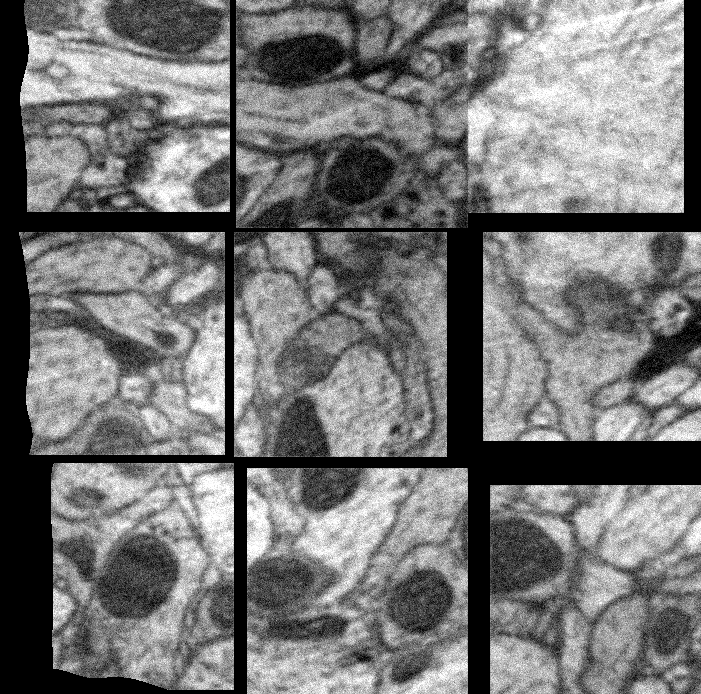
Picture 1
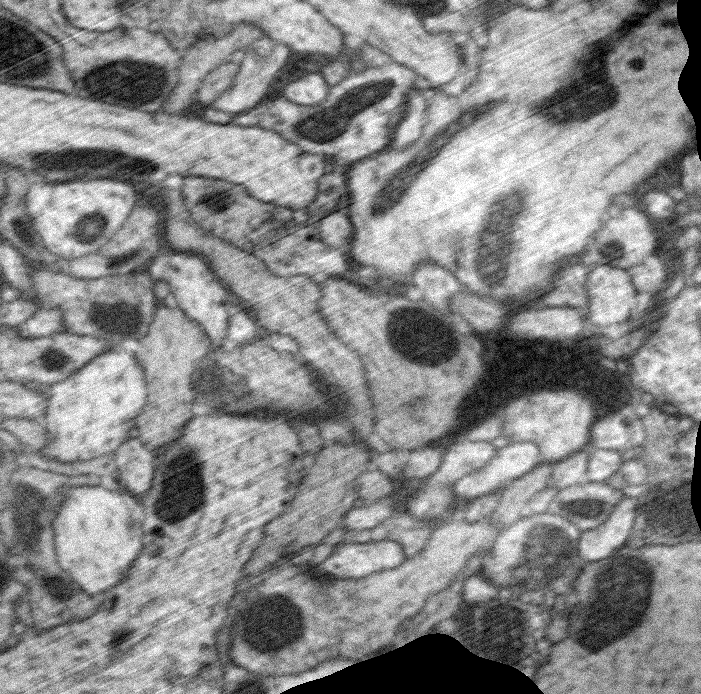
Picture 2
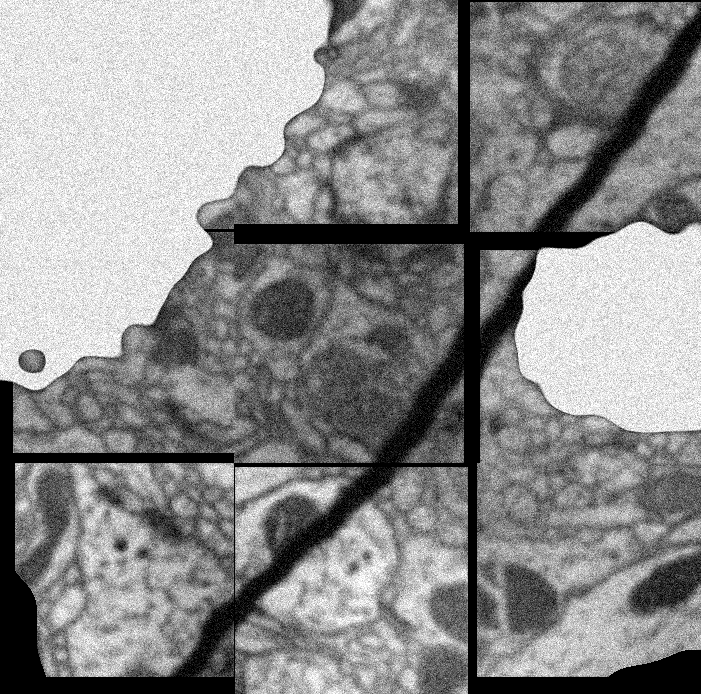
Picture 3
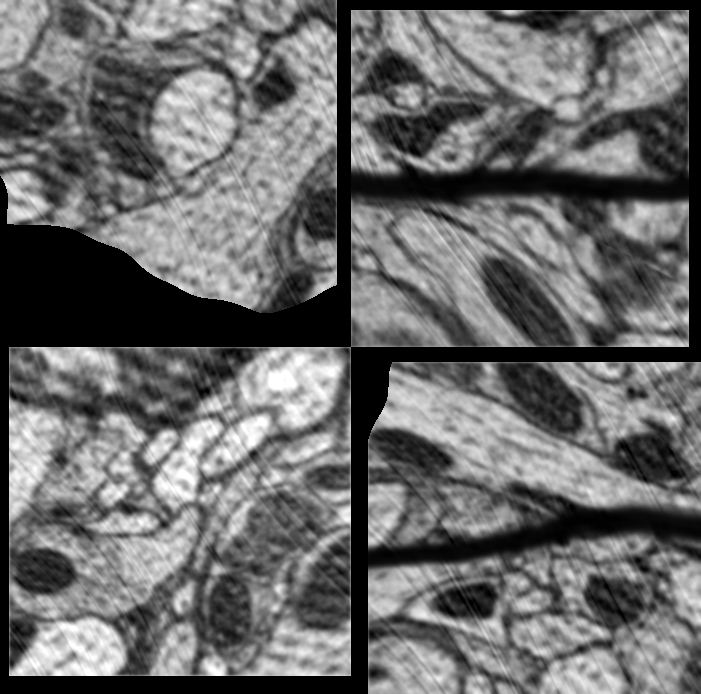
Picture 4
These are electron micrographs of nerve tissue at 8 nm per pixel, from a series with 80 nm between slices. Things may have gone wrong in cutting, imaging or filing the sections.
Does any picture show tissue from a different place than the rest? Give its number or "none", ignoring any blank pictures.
3

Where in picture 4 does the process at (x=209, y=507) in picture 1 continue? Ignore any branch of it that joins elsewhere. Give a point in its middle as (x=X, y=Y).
(x=194, y=123)

